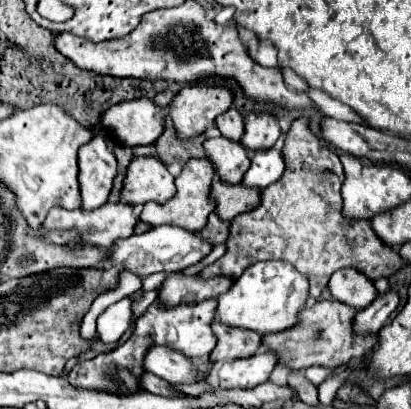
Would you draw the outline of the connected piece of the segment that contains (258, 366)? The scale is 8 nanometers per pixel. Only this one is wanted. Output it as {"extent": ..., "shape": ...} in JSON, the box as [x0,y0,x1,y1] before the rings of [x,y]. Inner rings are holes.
{"extent":[219,351,279,389],"shape":[[[263,351],[247,359],[235,359],[227,361],[219,369],[219,381],[223,389],[249,389],[257,387],[259,383],[265,383],[279,363],[279,357],[273,351]]]}

